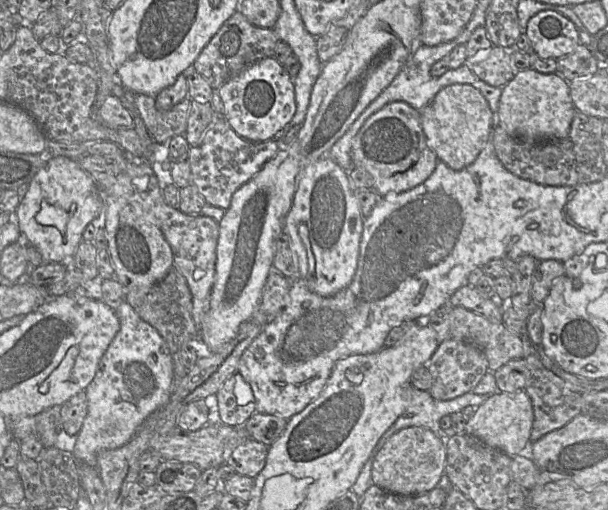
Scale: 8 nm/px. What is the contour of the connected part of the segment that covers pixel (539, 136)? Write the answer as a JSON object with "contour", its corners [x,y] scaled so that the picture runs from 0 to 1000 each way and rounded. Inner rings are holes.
{"contour":[[[877,135],[852,139],[826,173],[816,243],[837,265],[870,278],[923,275],[934,267],[947,214],[936,186],[936,161],[916,143],[893,145]]]}

